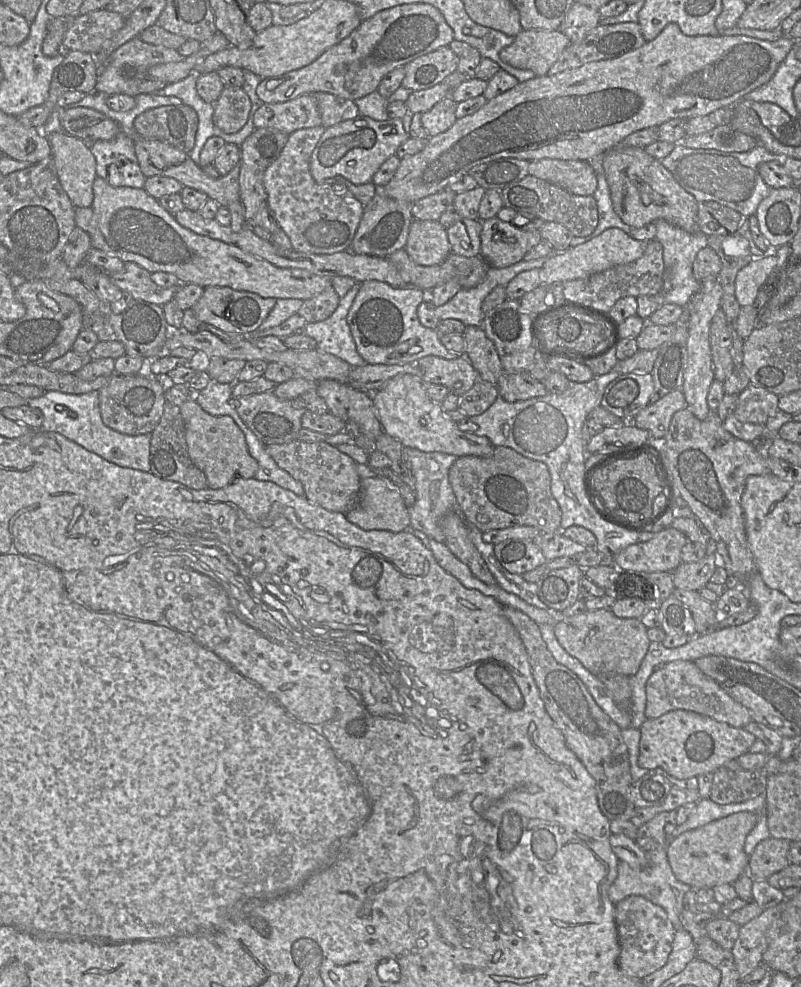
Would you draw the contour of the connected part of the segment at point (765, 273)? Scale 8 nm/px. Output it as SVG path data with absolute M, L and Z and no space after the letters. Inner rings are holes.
M774 251L771 255L765 255L759 260L755 260L743 267L736 275L735 297L741 307L752 305L774 270L777 258Z

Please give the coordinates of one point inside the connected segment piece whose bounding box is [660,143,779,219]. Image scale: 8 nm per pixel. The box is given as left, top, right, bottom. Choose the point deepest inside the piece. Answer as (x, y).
(731, 179)

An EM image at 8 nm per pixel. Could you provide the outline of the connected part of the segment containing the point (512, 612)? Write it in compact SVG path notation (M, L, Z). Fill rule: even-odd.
M503 606L503 613L525 646L532 675L547 713L562 732L567 747L596 781L596 794L601 812L610 821L630 820L636 806L629 795L632 777L622 729L596 703L583 681L572 670L555 660L542 639L537 623L520 610L509 606Z

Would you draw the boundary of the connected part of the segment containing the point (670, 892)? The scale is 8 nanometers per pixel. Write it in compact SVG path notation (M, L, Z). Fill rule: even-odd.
M667 846L652 851L644 851L647 857L647 865L641 869L633 869L627 862L618 860L617 877L609 887L608 896L613 904L630 895L642 896L663 908L675 930L678 931L684 928L680 915L684 909L684 895L691 887L677 880L673 874L668 862L666 848Z

